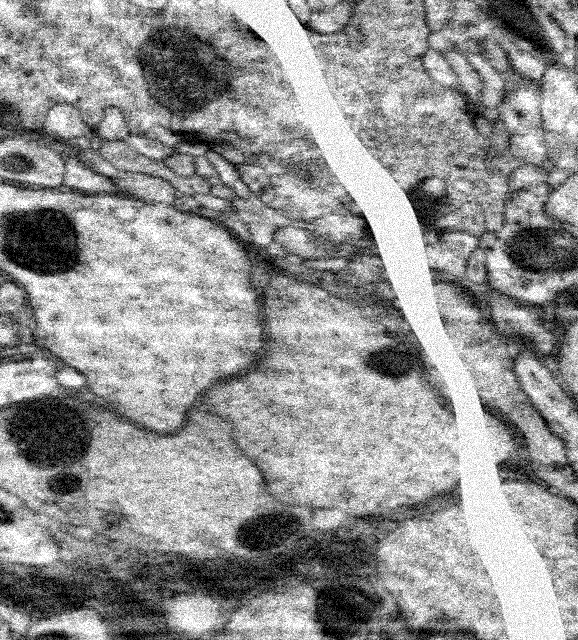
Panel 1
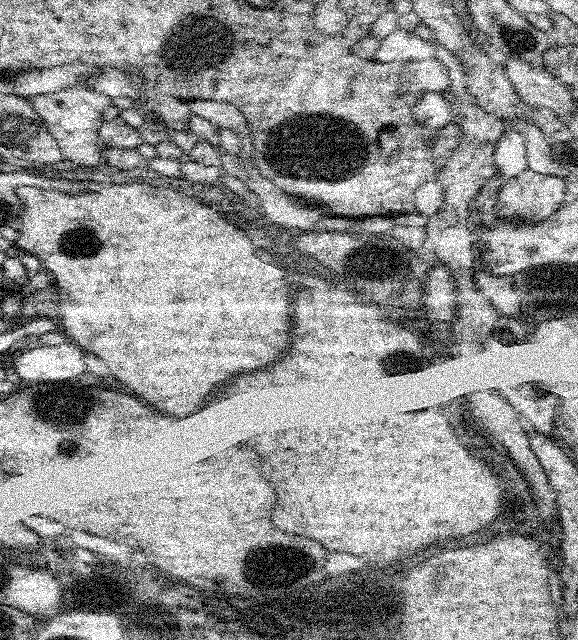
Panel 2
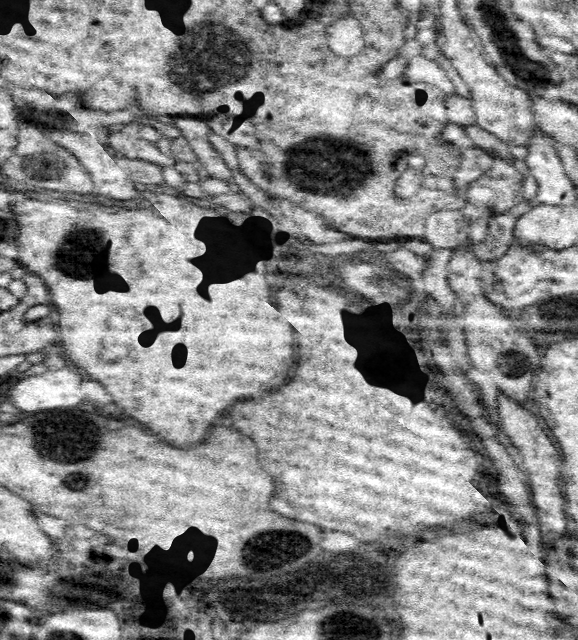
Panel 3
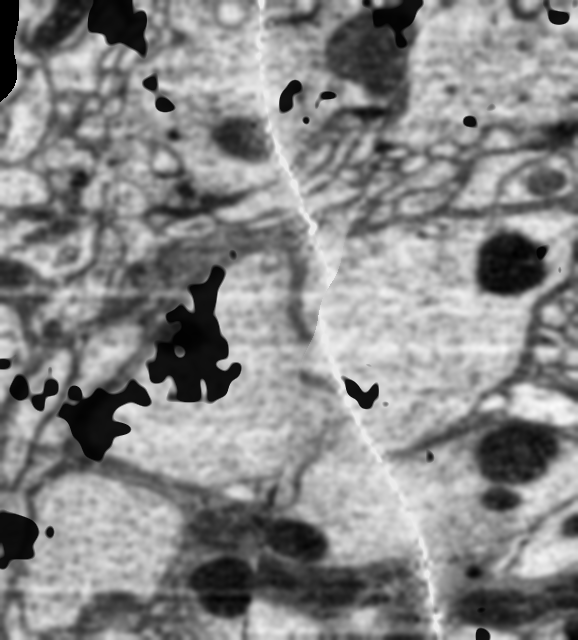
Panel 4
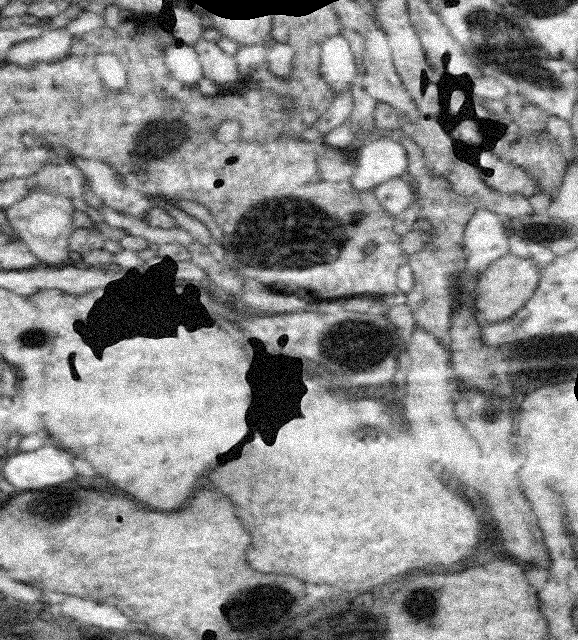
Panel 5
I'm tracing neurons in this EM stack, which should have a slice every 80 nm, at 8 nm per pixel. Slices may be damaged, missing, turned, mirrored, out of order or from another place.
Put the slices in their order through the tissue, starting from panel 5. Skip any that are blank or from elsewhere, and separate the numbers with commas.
5, 2, 3, 4, 1

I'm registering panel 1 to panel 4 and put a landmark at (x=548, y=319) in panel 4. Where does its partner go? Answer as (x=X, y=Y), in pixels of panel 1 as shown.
(x=16, y=299)

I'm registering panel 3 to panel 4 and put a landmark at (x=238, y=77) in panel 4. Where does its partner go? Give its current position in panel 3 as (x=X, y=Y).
(x=339, y=103)

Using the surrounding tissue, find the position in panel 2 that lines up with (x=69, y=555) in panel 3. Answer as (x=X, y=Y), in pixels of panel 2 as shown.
(x=73, y=561)

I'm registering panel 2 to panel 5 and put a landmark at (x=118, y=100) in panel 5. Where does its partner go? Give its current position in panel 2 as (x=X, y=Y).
(x=161, y=2)

